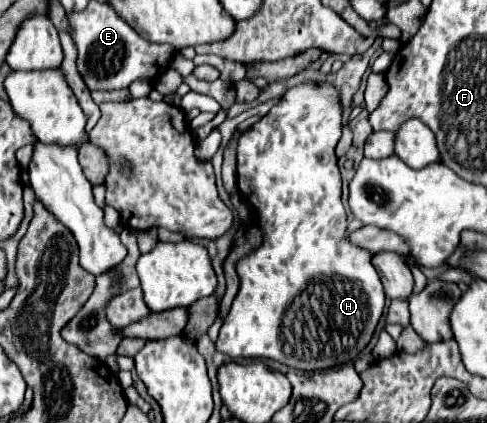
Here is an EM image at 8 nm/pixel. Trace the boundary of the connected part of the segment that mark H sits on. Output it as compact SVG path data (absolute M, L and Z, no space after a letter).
M301 82L299 86L289 88L283 98L269 110L267 116L263 116L259 122L255 122L249 130L245 130L237 142L237 188L241 198L253 206L257 218L259 218L259 228L263 232L263 242L259 248L251 250L247 256L243 256L237 262L237 274L241 278L239 292L231 304L229 314L225 316L225 322L221 326L219 338L217 338L217 350L233 356L233 358L271 358L281 364L287 364L289 368L297 370L329 370L343 366L347 360L355 360L357 354L369 344L375 326L383 314L385 308L385 294L383 294L383 284L379 280L377 270L371 264L371 252L357 248L357 244L349 244L347 240L347 216L345 208L341 204L341 176L337 168L337 158L335 158L335 146L341 138L341 94L339 90L329 84L329 82Z

